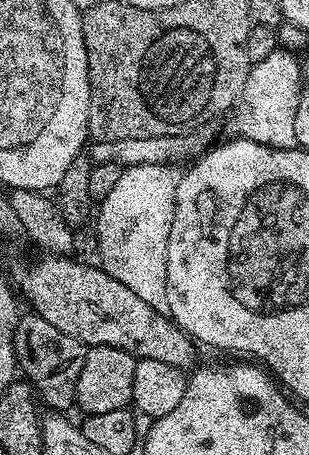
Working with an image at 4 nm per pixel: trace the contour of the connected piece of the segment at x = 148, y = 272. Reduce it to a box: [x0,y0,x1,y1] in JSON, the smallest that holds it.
[97,164,179,313]

